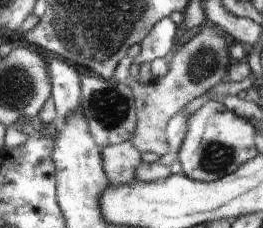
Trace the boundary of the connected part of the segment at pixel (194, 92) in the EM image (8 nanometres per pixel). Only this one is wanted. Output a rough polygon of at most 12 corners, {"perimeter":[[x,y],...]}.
{"perimeter":[[204,27],[149,85],[130,77],[141,153],[169,152],[166,126],[226,80],[232,41]]}

